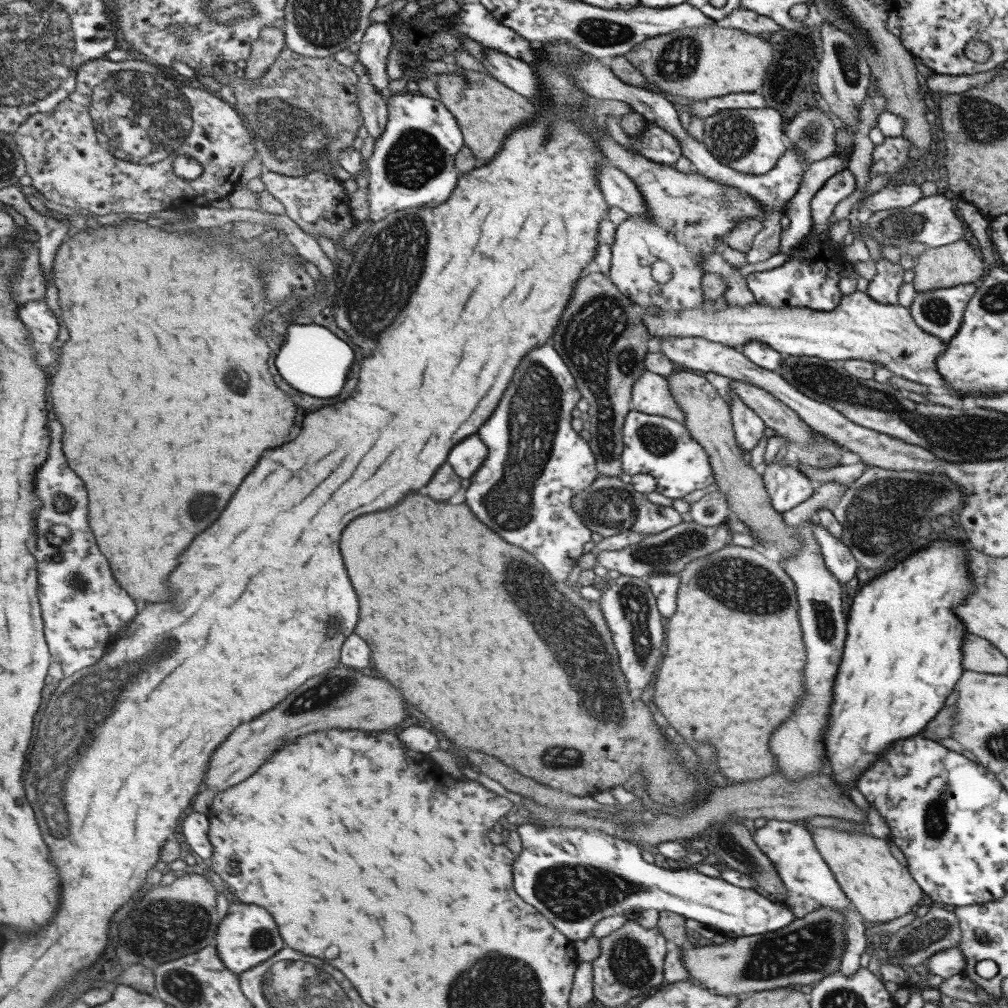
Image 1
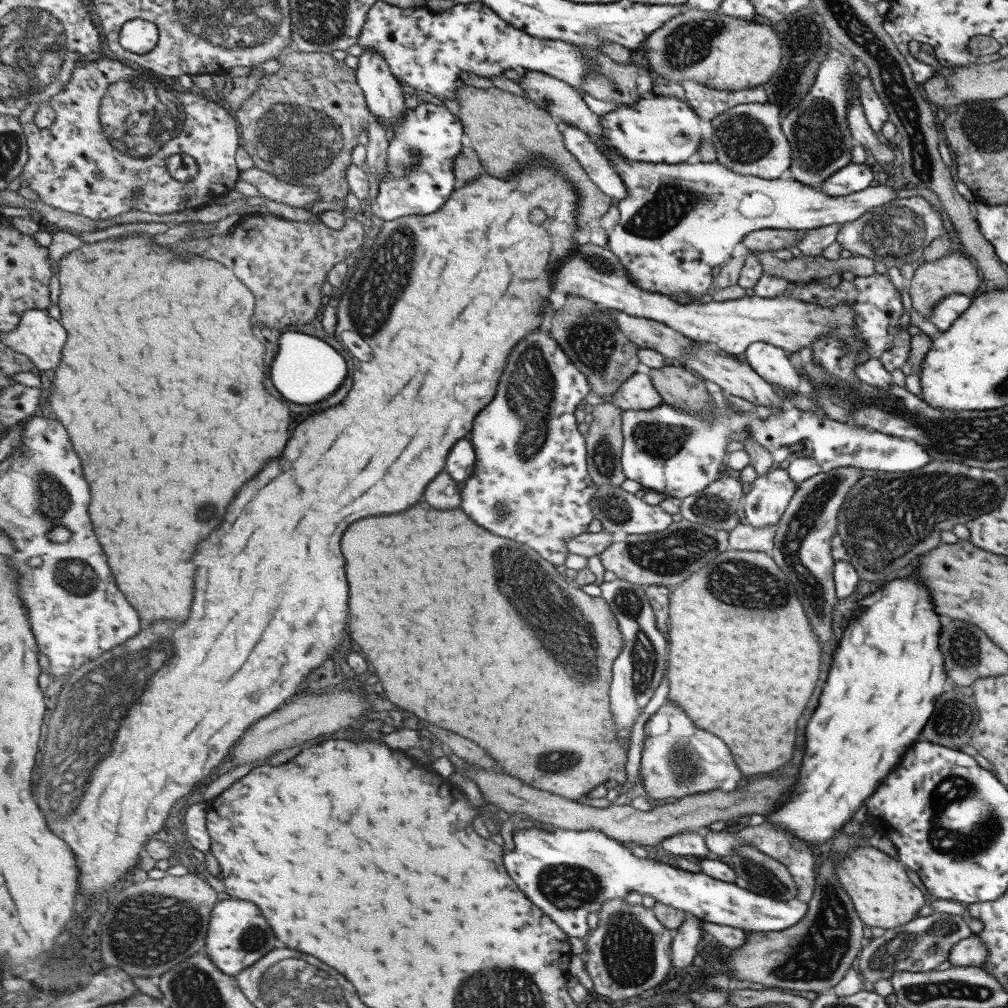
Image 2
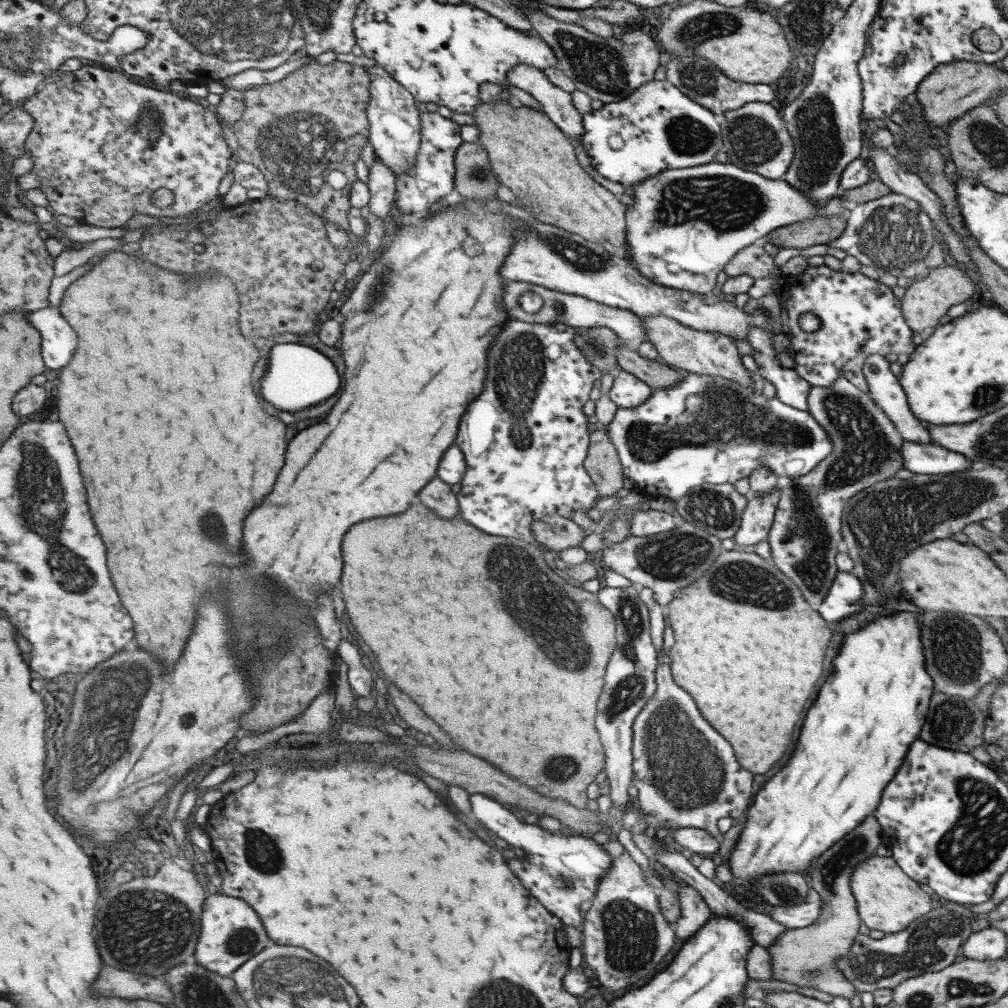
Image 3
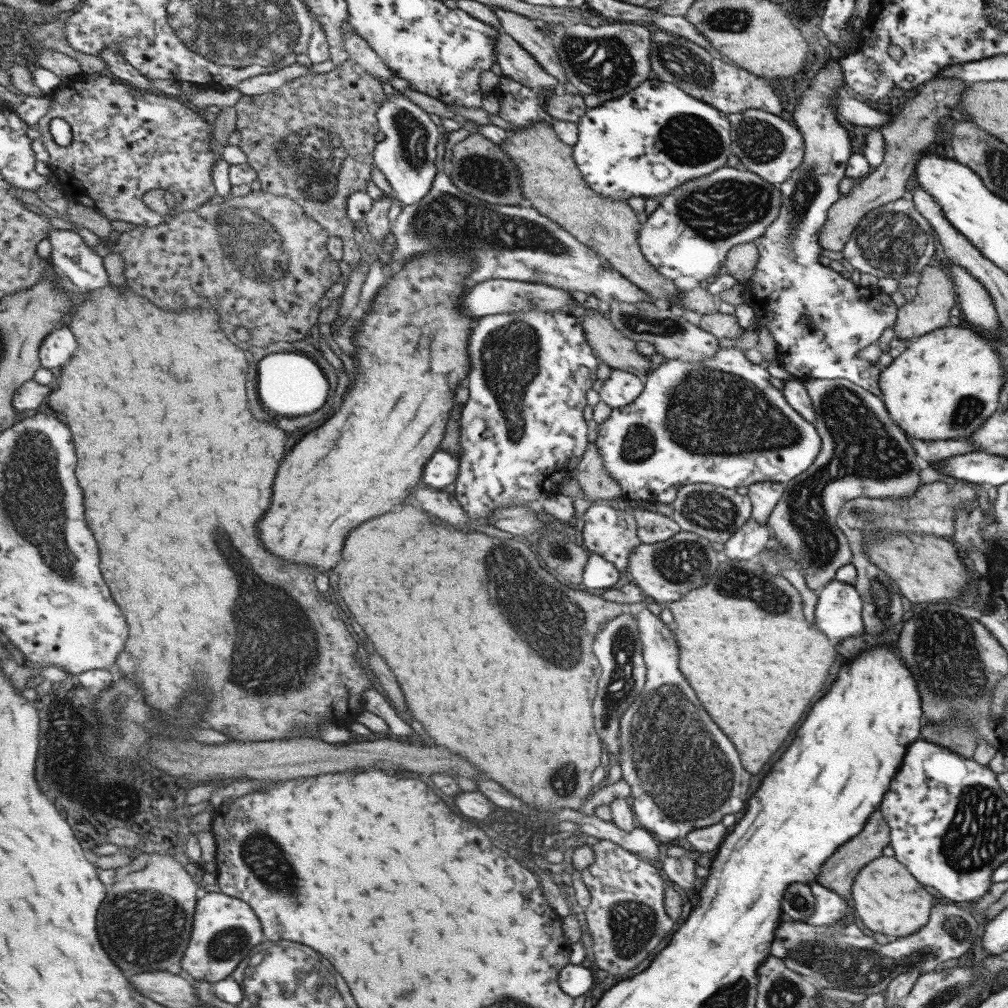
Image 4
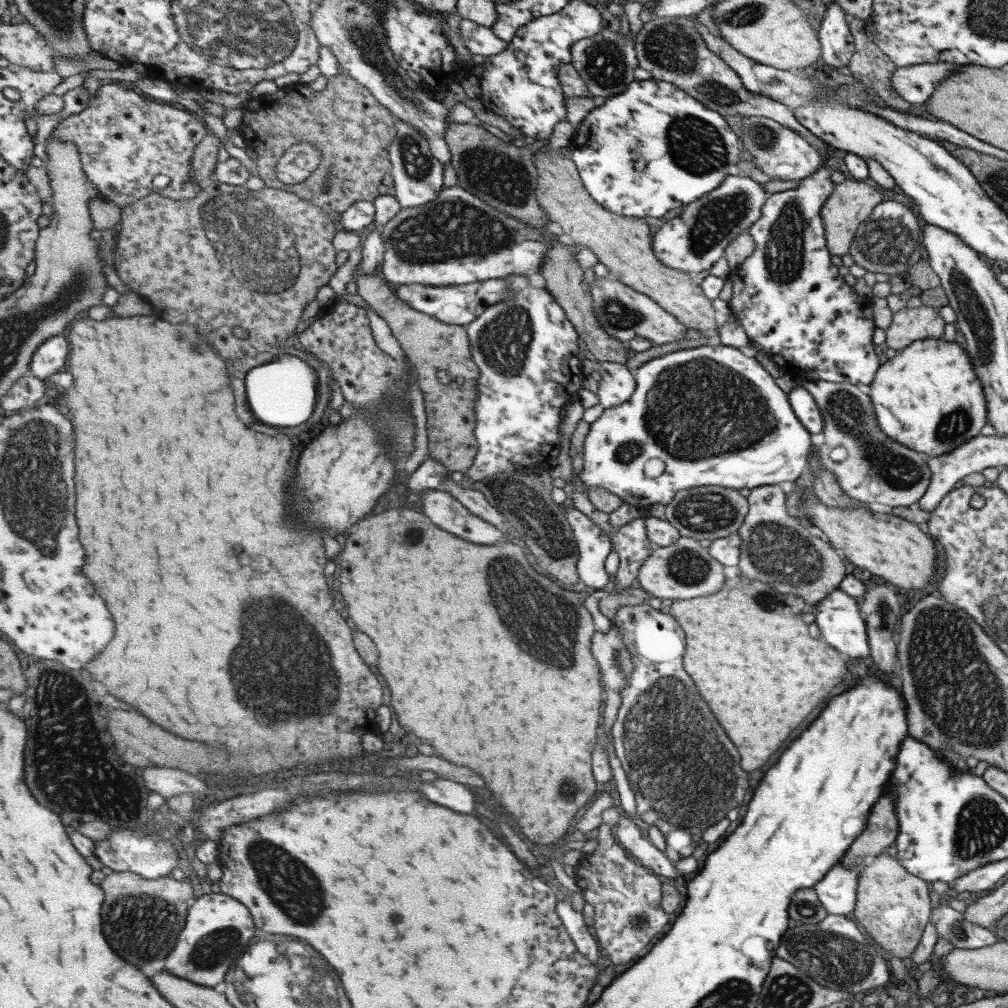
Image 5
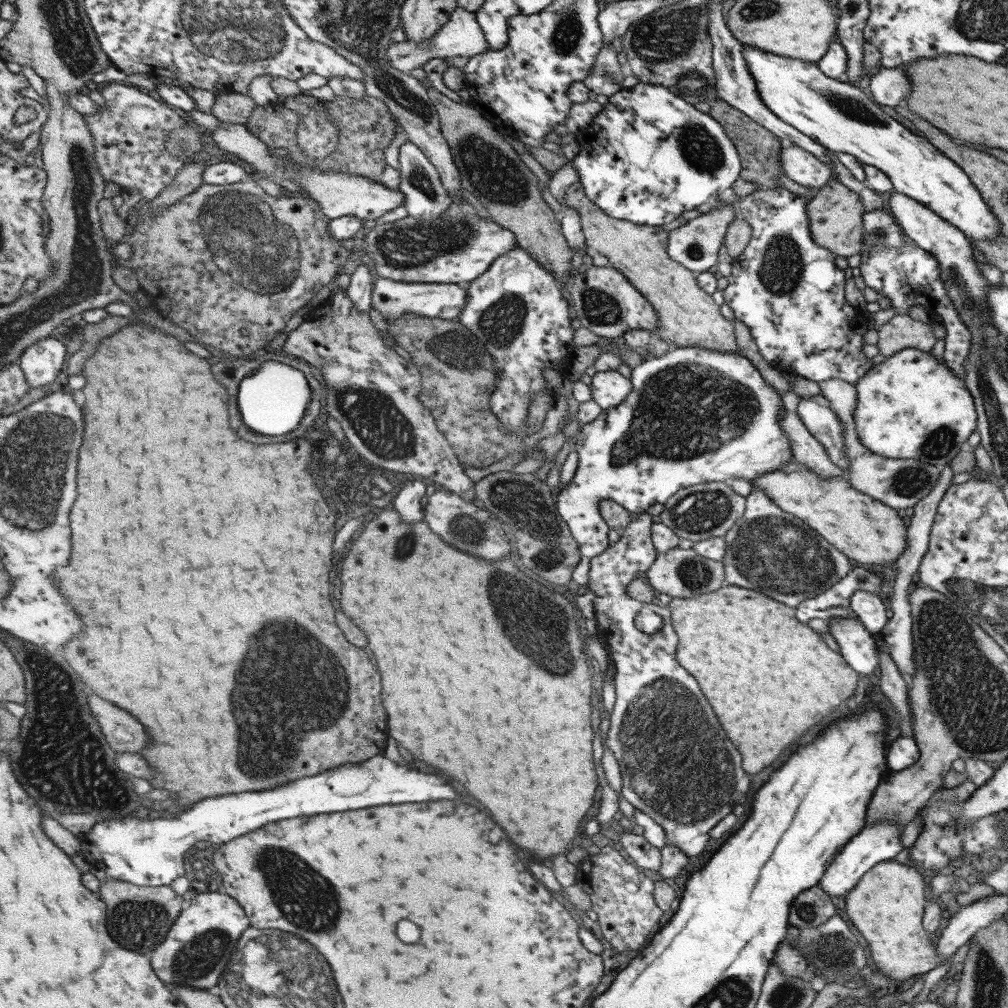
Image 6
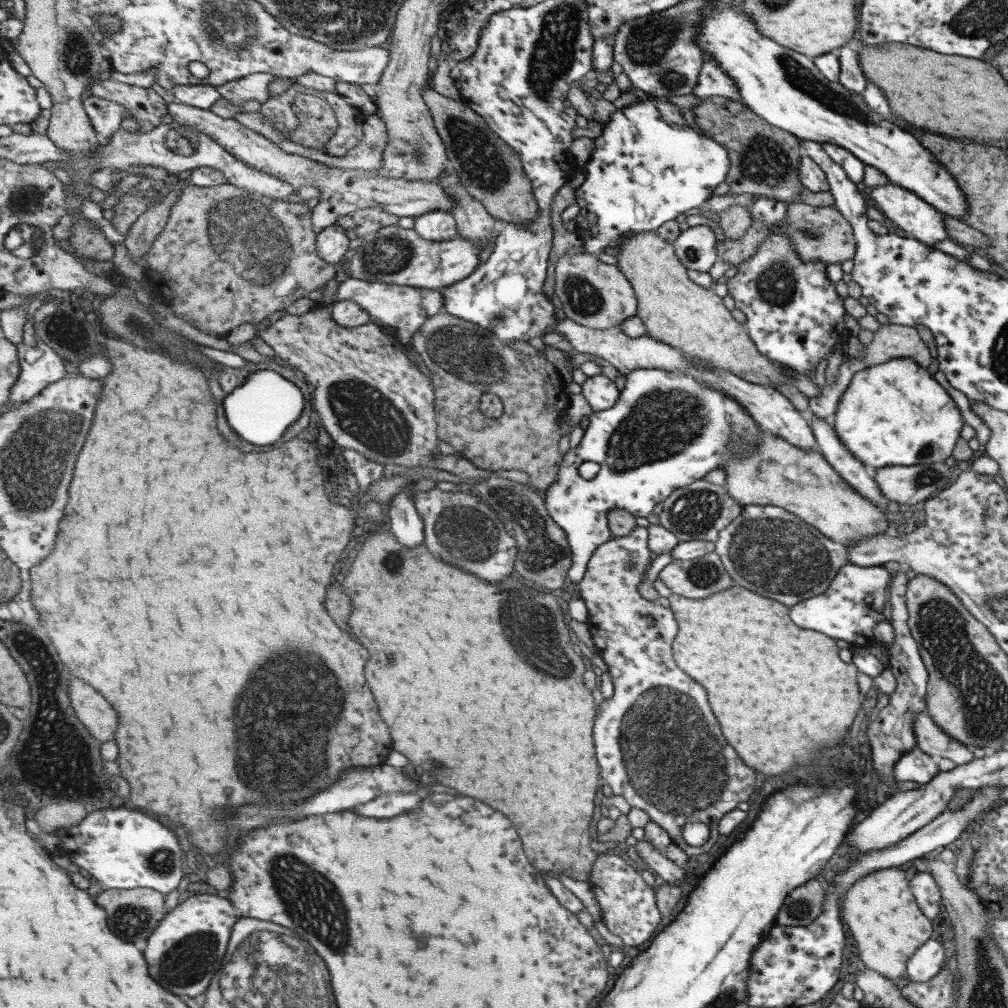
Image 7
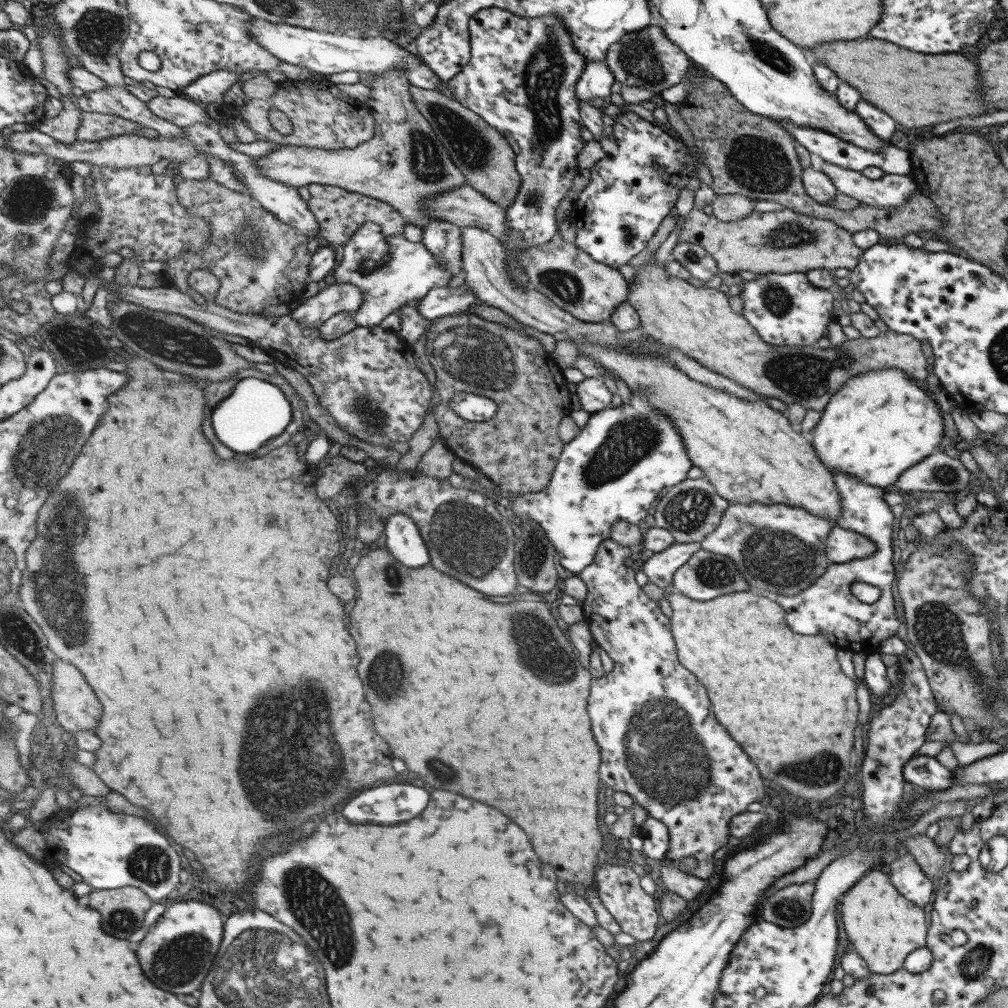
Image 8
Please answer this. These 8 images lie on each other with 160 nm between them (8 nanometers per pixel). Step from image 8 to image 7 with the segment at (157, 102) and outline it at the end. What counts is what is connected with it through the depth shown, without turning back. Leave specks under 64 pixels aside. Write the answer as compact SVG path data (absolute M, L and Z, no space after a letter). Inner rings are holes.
M171 102L168 104L169 114L175 122L187 124L205 131L212 139L224 146L235 158L246 162L251 168L262 170L269 176L280 178L297 189L301 186L316 186L321 190L321 198L311 209L311 222L313 230L319 234L322 230L336 224L342 216L353 214L364 208L380 206L389 214L399 217L418 217L428 212L439 209L449 211L452 214L454 202L444 188L436 181L408 181L407 179L387 178L377 173L364 171L363 169L328 169L323 163L311 160L299 154L288 154L279 148L276 142L265 138L265 135L257 131L249 130L234 118L223 118L210 109L201 109L187 104Z

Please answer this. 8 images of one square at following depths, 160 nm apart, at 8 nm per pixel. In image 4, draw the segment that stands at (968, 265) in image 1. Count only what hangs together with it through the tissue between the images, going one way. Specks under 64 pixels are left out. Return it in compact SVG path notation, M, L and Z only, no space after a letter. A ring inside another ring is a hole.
M930 263L923 267L919 283L915 287L915 296L896 309L896 319L893 326L894 338L910 342L932 330L944 327L949 320L949 310L956 304L954 291L948 275L941 271L938 263Z

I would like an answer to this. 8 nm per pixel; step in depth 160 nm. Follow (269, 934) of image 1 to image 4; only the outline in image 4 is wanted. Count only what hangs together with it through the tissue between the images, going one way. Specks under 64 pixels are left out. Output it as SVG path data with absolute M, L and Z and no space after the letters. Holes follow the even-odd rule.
M210 892L198 901L194 922L193 942L185 952L183 968L191 979L217 983L230 977L241 960L266 940L261 919L244 899L222 892Z

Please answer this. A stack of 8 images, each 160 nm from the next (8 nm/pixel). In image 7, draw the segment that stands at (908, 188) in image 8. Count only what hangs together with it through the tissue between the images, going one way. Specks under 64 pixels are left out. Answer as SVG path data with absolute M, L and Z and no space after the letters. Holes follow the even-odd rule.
M889 182L883 186L874 186L873 188L859 185L859 188L864 200L869 200L883 216L889 218L895 226L904 231L904 236L909 236L911 239L918 240L930 247L935 242L948 238L944 227L943 215L936 212L929 204L921 201L921 198L918 198L915 194L909 193L909 190Z

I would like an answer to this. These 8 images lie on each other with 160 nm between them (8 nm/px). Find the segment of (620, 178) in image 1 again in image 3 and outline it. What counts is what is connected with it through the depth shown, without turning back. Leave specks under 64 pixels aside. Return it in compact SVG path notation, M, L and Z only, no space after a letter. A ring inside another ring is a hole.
M517 64L509 73L508 83L529 92L559 129L565 131L570 138L578 138L581 144L585 135L584 117L575 108L572 93L555 86L543 71L537 67L529 67L529 64Z

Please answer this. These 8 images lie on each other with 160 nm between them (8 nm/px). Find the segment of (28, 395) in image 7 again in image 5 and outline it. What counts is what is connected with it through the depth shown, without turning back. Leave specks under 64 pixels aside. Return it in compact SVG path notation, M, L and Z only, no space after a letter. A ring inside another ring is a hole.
M63 335L51 337L37 349L36 356L32 358L31 374L44 379L59 372L67 364L69 352L69 342Z

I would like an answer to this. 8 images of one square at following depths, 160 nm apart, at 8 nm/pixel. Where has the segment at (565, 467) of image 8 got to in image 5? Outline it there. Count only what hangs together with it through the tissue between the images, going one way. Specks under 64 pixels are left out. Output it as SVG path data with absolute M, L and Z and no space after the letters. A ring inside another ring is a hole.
M706 346L692 349L679 349L662 356L653 357L645 361L633 371L635 388L631 396L615 408L605 409L603 416L590 424L590 430L584 441L584 465L579 473L579 485L585 490L591 487L601 487L617 494L623 504L634 506L643 511L645 506L652 504L666 505L672 495L678 490L691 488L694 486L721 486L723 488L755 488L763 485L783 485L788 486L793 482L801 470L808 464L808 456L812 449L809 433L805 427L797 420L788 401L788 395L782 392L777 384L773 383L773 378L761 367L755 357L744 356L738 349L731 346ZM647 460L657 460L661 464L661 474L659 476L647 476L645 474L645 462ZM567 503L565 508L580 552L578 560L580 580L587 587L605 588L611 582L609 572L605 570L605 560L611 554L611 549L614 549L613 543L599 524L572 503Z

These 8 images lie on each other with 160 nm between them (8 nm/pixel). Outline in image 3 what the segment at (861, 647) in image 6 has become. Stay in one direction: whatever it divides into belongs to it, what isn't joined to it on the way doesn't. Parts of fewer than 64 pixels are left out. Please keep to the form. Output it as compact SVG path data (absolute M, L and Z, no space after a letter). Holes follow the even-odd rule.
M837 572L831 587L828 588L823 605L825 609L819 612L822 620L837 622L853 615L854 604L861 599L863 589L859 580L847 572Z

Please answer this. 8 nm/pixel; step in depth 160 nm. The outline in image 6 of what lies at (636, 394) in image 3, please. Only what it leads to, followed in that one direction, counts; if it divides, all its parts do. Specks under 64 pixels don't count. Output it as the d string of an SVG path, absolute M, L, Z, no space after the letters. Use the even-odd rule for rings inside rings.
M617 369L597 371L592 377L592 393L595 402L604 409L617 406L631 390L630 380L624 378Z

